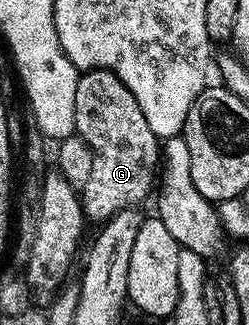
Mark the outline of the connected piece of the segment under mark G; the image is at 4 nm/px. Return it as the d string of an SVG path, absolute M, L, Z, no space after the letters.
M91 68L79 75L74 130L94 152L92 174L80 189L82 213L87 221L111 220L120 210L141 205L141 200L155 191L156 173L160 168L160 138L152 134L152 126L148 126L140 102L132 98L132 90L107 68Z

